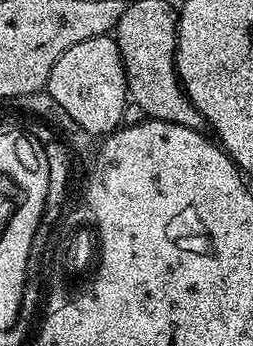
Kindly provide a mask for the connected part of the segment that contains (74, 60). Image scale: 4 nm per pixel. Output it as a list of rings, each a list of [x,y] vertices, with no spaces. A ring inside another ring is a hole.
[[[111,35],[86,38],[86,42],[70,46],[70,50],[54,62],[46,91],[70,114],[77,129],[95,138],[116,131],[121,127],[122,110],[130,103],[130,97],[122,54],[115,39]]]

